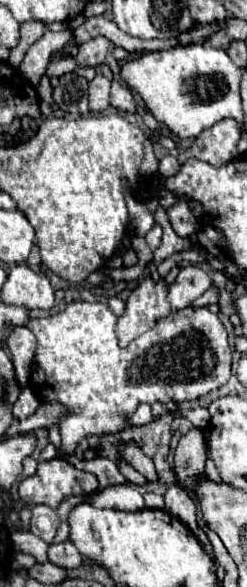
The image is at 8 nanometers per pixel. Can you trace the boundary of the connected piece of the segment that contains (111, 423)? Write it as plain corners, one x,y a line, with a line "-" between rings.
70,302
66,306
66,310
54,314
54,316
44,316
44,318
34,318
30,320
26,326
34,332
34,336
38,338
38,348
36,348
36,356
34,356
34,362
32,362
32,384
30,388
34,390
34,394
42,400
58,400
62,404
66,404
68,408
72,408
72,416
68,418
62,418
60,420
60,434
62,434
62,448
60,448
60,454
72,454
76,444
80,442
80,438
84,438
86,434
108,434
108,432
118,432
122,428
128,426
126,418
136,410
138,404
154,404
154,402
186,402
186,400
196,400
204,394
208,394
210,390
216,390
220,386
224,386
230,378
230,346
228,346
228,334
226,334
226,328
222,324
222,320
218,318
218,314
212,314
208,308
194,308
194,306
188,306
188,308
182,308
182,310
176,310
172,312
170,316
166,316
164,320
160,320
152,330
148,330
146,334
142,334
138,340
130,342
128,346
120,346
118,344
118,338
114,334
114,322
116,322
116,316
112,314
112,310
104,304
104,302

